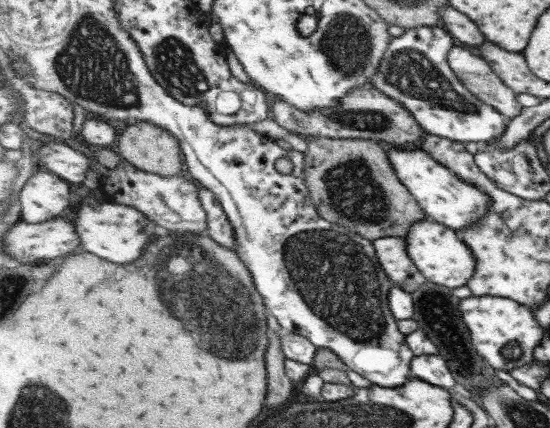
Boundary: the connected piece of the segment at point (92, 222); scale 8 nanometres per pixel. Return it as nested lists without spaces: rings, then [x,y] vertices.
[[[93,194],[83,200],[80,208],[74,211],[73,219],[77,234],[81,238],[82,250],[94,253],[112,263],[133,263],[143,255],[143,249],[159,235],[165,237],[169,231],[147,218],[143,212],[132,206],[117,202],[99,201]]]

